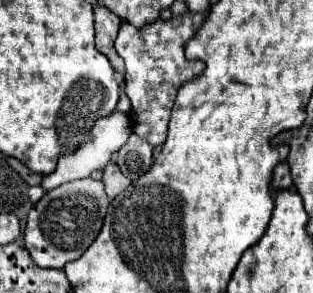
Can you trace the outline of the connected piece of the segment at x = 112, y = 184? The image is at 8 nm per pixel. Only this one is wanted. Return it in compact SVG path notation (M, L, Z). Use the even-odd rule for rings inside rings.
M108 163L108 165L104 167L104 179L102 179L102 181L104 181L104 185L106 185L106 193L110 195L110 199L114 199L118 193L124 191L126 185L132 183L128 177L122 175L122 171L118 169L116 163Z

